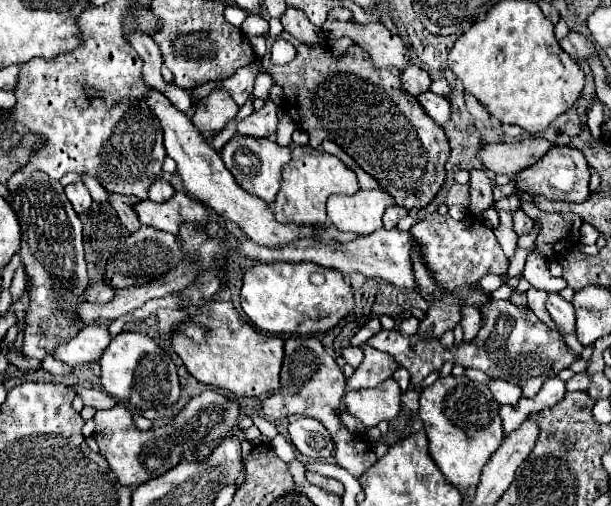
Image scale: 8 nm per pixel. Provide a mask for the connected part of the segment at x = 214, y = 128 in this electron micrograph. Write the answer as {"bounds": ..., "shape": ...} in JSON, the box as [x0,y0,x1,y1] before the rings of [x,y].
{"bounds":[192,92,238,142],"shape":[[[212,92],[208,100],[196,104],[192,124],[210,142],[226,126],[226,122],[236,116],[236,112],[238,106],[234,104],[234,100],[230,100],[228,92]]]}

